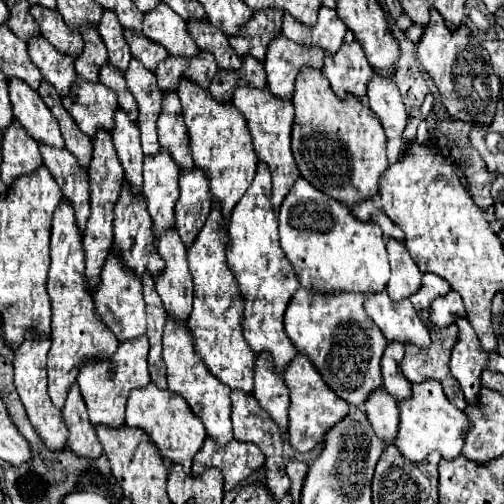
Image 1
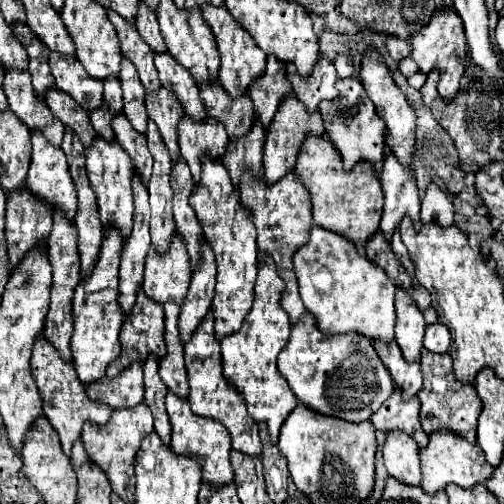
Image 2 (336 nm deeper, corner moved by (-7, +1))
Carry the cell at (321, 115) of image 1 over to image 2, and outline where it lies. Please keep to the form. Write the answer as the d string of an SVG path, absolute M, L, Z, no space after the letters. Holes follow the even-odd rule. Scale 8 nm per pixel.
M323 135L307 137L307 141L303 141L303 149L299 151L295 171L297 175L301 175L303 185L311 193L313 219L317 225L345 235L357 247L363 247L367 239L375 231L379 231L379 221L383 213L383 191L379 185L377 171L371 163L359 161L351 171L345 171L339 151L331 145L331 139Z

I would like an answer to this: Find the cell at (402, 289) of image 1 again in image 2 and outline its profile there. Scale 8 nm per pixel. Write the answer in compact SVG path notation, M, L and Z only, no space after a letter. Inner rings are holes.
M397 287L395 293L395 309L397 309L397 321L395 321L395 341L399 343L403 357L407 361L419 359L419 351L423 347L423 333L425 333L425 319L413 297Z

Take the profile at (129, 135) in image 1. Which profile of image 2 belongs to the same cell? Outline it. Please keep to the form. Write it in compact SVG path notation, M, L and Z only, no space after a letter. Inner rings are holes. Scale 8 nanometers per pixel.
M133 175L133 195L135 195L135 215L133 215L133 229L123 245L121 255L121 269L119 269L119 305L125 313L131 311L135 305L135 295L143 283L143 265L145 255L149 251L149 197L147 187L139 181L139 175Z

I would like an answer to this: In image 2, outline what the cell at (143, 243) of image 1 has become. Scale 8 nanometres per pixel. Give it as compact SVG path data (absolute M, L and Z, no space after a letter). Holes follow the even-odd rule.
M143 291L137 293L137 301L131 309L131 313L127 313L121 333L119 333L119 341L121 341L121 355L111 361L111 365L107 367L107 377L117 377L131 361L135 359L143 359L147 357L147 353L155 353L159 359L165 355L165 325L163 325L165 317L163 317L163 305L157 301L151 301Z

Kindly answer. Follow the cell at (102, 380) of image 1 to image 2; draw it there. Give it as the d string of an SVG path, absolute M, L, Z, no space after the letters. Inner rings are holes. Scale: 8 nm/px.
M139 403L131 409L113 409L111 421L107 421L107 425L85 425L81 433L81 441L89 457L107 473L113 491L129 503L133 503L135 495L135 473L133 473L135 453L141 445L141 439L151 431L153 431L151 409L147 409L147 403Z

